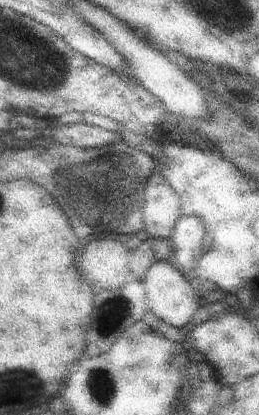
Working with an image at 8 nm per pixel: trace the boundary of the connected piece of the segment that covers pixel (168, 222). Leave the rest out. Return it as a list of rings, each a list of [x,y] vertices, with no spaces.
[[[155,168],[154,173],[148,178],[148,185],[145,190],[144,200],[144,230],[151,238],[164,238],[170,240],[174,233],[174,228],[182,217],[181,203],[179,195],[172,189],[166,178]]]

